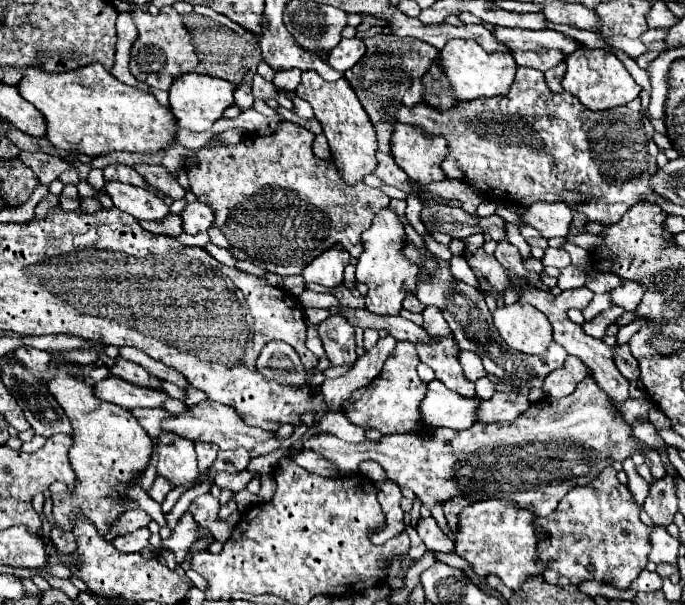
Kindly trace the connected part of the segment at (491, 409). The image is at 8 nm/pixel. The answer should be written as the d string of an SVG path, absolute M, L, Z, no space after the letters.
M496 392L490 400L484 400L476 408L476 422L494 424L504 420L514 420L522 410L526 410L528 398L522 392Z

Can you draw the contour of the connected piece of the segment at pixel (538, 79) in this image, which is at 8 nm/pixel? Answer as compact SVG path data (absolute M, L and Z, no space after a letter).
M518 68L514 82L508 94L504 96L458 102L450 110L438 110L428 104L418 104L414 108L402 106L402 110L398 110L398 120L418 124L426 132L446 136L450 152L444 158L442 168L448 178L466 182L486 196L494 196L508 202L512 200L518 206L528 208L538 200L562 202L562 192L574 190L582 192L584 200L570 208L584 214L588 220L610 226L616 224L628 212L628 208L638 202L646 202L648 196L666 200L664 196L654 192L650 184L652 176L658 170L656 156L660 152L654 142L652 122L642 112L636 112L628 106L592 112L584 108L572 94L552 92L540 70Z

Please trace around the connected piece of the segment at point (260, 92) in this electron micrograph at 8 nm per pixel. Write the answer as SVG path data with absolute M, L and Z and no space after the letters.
M254 74L254 78L252 78L252 94L254 94L254 98L262 98L262 100L276 98L276 88L274 88L272 82L266 82L260 74Z

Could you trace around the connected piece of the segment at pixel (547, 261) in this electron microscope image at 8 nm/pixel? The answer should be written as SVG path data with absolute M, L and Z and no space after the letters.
M546 248L546 254L542 258L544 266L556 266L556 268L566 268L570 266L570 254L564 248Z

